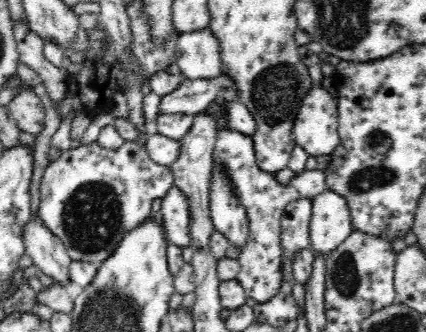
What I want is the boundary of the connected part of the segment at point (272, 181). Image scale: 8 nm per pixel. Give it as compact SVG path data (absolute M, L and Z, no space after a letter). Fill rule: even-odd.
M234 130L218 131L212 149L213 166L217 166L228 181L235 199L243 205L249 222L248 242L242 248L238 258L241 269L235 278L246 291L247 296L259 303L268 302L275 294L281 283L279 271L281 263L281 220L290 202L296 200L314 200L320 196L325 187L323 171L313 169L294 175L289 182L279 182L275 173L269 173L258 166L250 135Z

